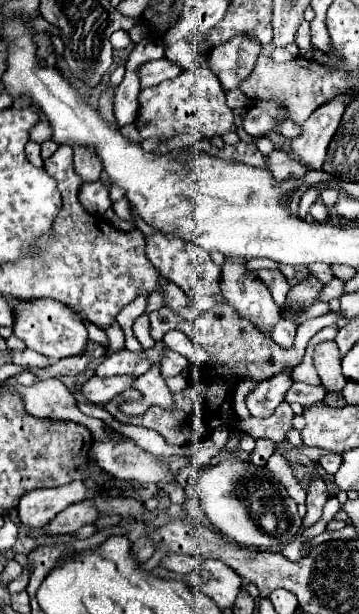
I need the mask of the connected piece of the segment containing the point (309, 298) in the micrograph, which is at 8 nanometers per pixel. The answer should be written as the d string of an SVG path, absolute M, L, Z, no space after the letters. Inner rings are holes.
M308 275L302 283L298 283L290 289L288 299L284 303L284 309L282 309L282 317L288 321L298 321L300 313L318 301L320 291L322 291L322 283L314 275ZM292 307L302 307L302 311L296 311Z

